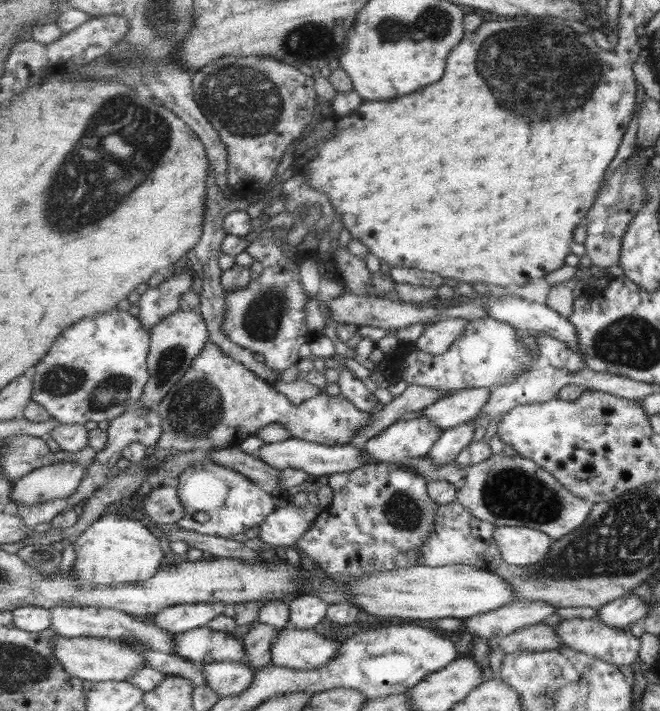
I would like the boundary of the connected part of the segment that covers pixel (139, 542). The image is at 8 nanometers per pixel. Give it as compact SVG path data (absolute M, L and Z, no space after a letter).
M115 513L103 515L85 530L73 543L73 550L75 579L91 585L119 585L149 580L160 571L165 558L161 540L141 520Z

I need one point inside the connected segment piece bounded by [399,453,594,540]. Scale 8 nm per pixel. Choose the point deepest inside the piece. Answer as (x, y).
(512, 491)

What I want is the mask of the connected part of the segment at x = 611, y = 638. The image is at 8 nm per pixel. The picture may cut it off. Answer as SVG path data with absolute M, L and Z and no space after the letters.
M597 617L565 619L557 624L557 631L563 639L563 645L571 647L587 654L595 655L608 663L615 663L617 666L627 666L639 660L639 638L631 634L628 628L615 628L605 625Z

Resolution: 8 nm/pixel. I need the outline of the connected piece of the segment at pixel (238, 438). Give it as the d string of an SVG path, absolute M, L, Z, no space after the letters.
M213 342L195 358L194 365L185 373L169 398L161 402L157 413L163 420L166 432L156 449L191 451L232 448L255 436L270 424L282 424L293 439L303 439L327 446L355 443L355 433L371 424L371 413L355 407L341 394L329 396L318 393L297 406L273 383L264 382L257 373L238 362Z

